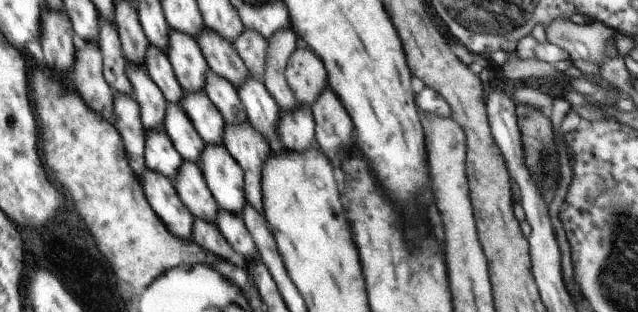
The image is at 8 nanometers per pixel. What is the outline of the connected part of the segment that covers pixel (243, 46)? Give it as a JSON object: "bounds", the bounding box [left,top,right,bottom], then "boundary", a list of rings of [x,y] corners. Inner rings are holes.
{"bounds":[232,29,266,81],"boundary":[[[244,29],[241,35],[233,41],[232,46],[247,68],[248,76],[257,79],[257,81],[261,80],[266,60],[266,38],[260,33]]]}

